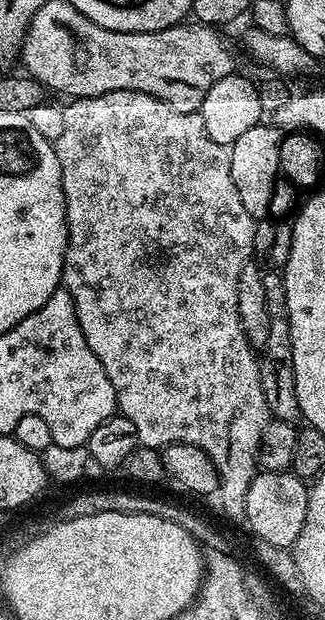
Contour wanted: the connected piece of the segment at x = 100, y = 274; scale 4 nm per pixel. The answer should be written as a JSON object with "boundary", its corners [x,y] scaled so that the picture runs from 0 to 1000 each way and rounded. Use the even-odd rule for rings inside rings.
{"boundary":[[[348,145],[308,155],[225,160],[212,169],[191,184],[191,211],[178,216],[178,229],[172,223],[163,231],[203,324],[203,411],[188,460],[222,477],[258,548],[271,561],[283,561],[295,581],[308,581],[320,600],[332,600],[332,613],[345,613],[345,626],[357,632],[363,661],[406,681],[428,715],[508,723],[532,713],[563,713],[625,726],[671,763],[668,795],[683,797],[683,816],[698,832],[754,837],[763,787],[800,758],[800,710],[837,669],[800,619],[797,573],[769,560],[745,535],[738,503],[726,497],[726,452],[738,452],[738,432],[772,421],[782,408],[775,381],[788,355],[751,337],[751,329],[738,329],[726,297],[714,297],[705,240],[665,232],[665,226],[640,219],[618,182],[542,181],[542,174],[505,161],[428,145]]]}

